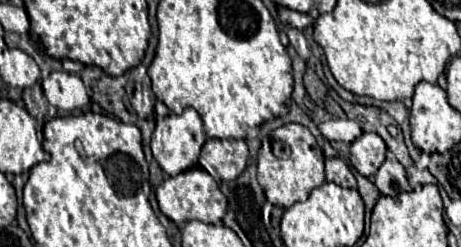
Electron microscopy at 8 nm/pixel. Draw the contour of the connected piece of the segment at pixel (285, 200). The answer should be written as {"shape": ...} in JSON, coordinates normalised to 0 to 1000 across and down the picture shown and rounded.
{"shape":[[[620,502],[612,518],[586,534],[568,567],[557,640],[557,729],[564,737],[564,753],[568,753],[568,769],[573,769],[586,826],[629,842],[642,818],[659,818],[681,761],[703,745],[703,623],[698,623],[698,599],[690,591],[677,534],[655,502]]]}

